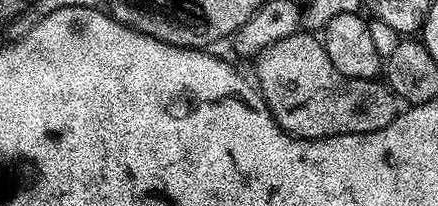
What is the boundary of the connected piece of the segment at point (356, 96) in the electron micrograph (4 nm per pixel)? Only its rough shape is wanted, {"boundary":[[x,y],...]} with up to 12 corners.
{"boundary":[[313,32],[256,57],[256,88],[291,137],[371,133],[400,100],[349,77]]}

